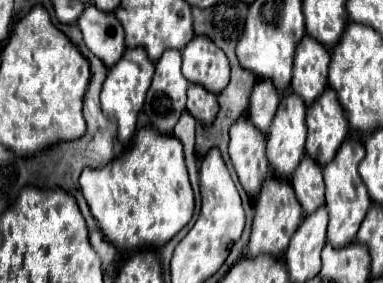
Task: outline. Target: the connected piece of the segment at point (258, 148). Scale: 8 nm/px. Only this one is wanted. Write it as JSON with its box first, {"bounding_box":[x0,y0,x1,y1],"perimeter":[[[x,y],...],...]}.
{"bounding_box":[230,118,268,198],"perimeter":[[[240,118],[230,130],[230,160],[236,176],[248,198],[258,198],[264,180],[268,178],[264,134],[254,128],[248,118]]]}

